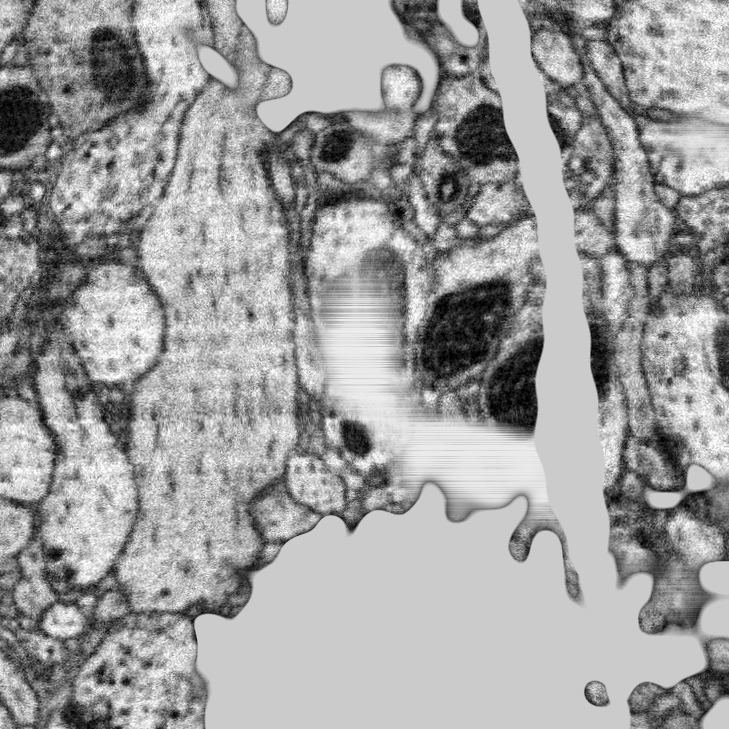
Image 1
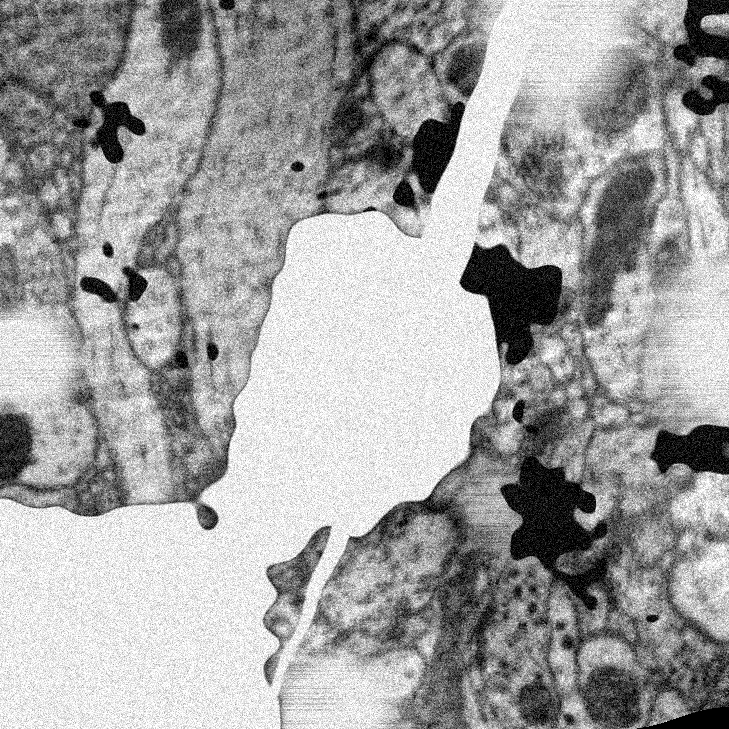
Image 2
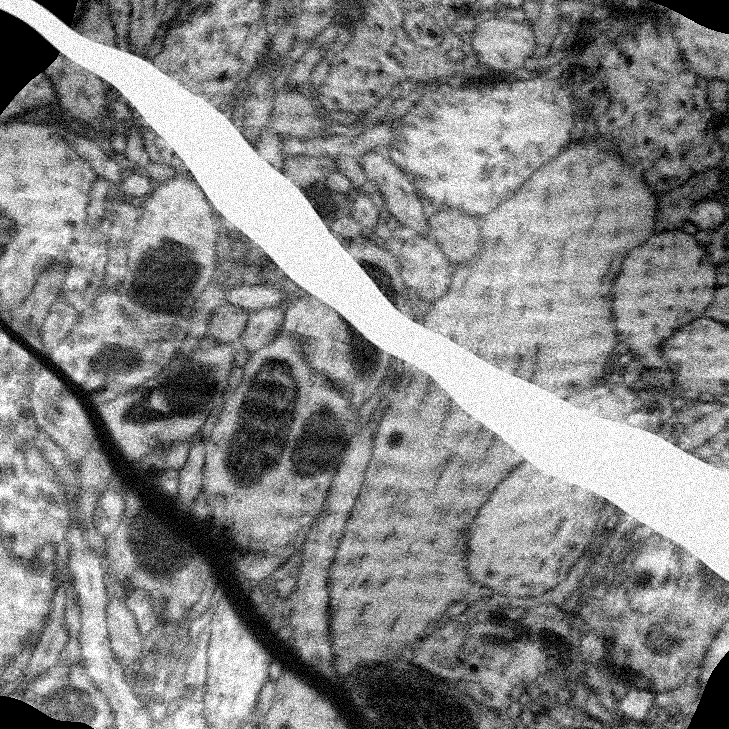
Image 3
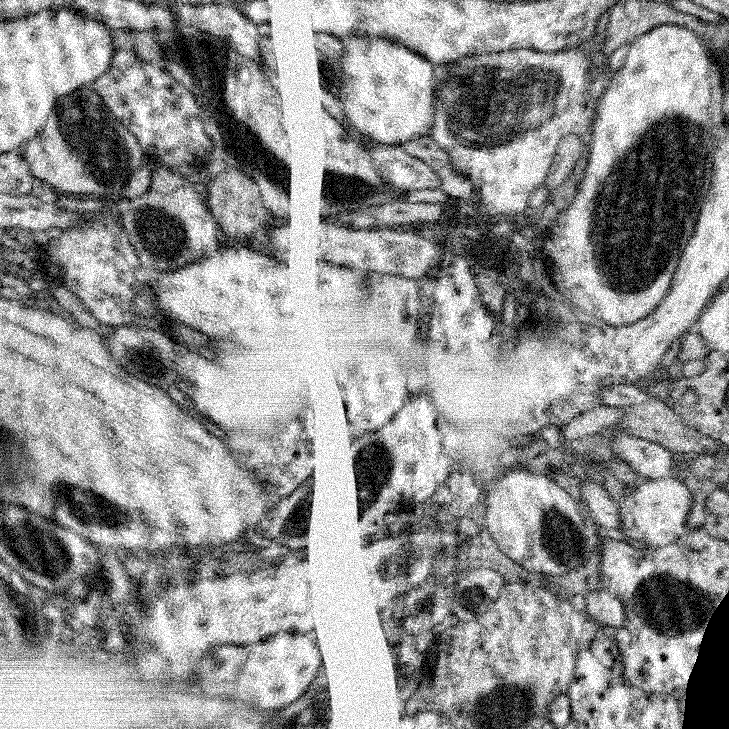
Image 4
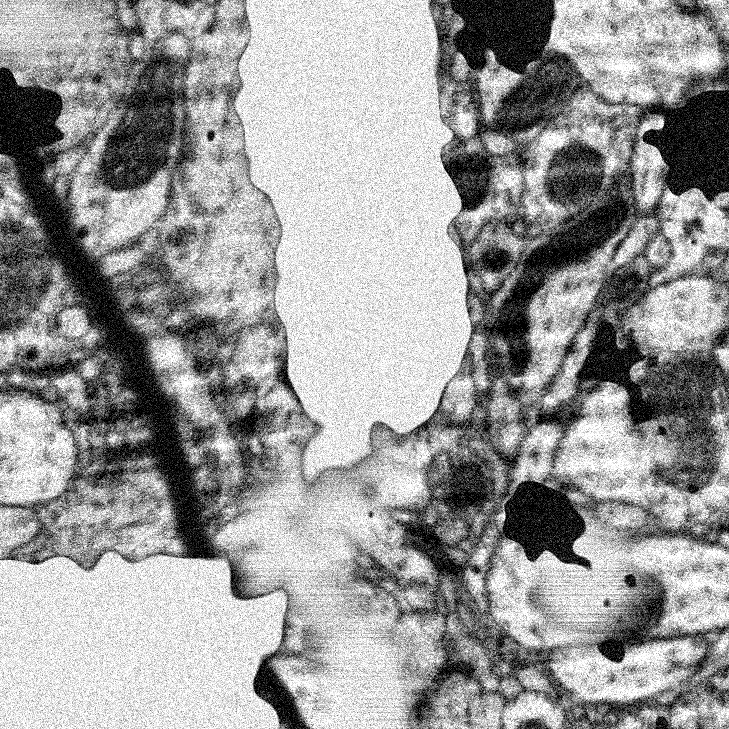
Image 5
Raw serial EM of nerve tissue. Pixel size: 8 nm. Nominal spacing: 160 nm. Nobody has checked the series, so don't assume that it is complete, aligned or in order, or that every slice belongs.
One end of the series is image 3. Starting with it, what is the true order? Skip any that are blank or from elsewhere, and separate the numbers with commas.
3, 1, 2, 5, 4

